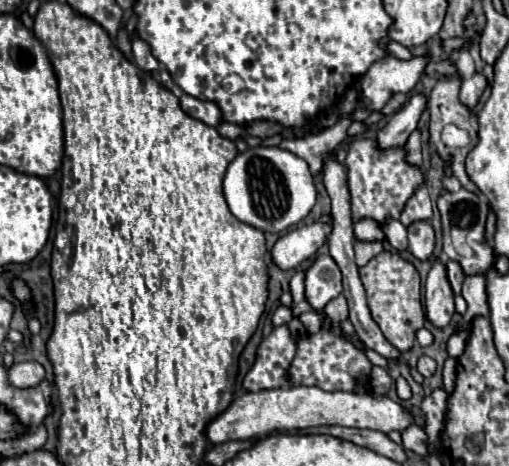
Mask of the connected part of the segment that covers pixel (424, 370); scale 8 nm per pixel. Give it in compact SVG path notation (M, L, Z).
M422 356L422 358L418 360L418 372L420 372L424 378L430 378L430 376L434 374L434 370L436 370L436 362L434 362L432 358Z

